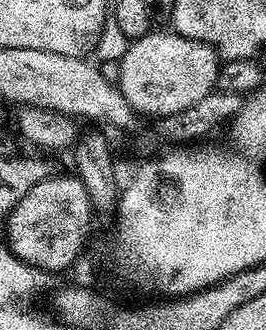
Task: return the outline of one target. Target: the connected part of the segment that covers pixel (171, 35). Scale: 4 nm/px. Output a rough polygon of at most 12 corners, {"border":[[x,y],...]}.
{"border":[[172,29],[130,42],[115,79],[142,116],[183,113],[222,56]]}

